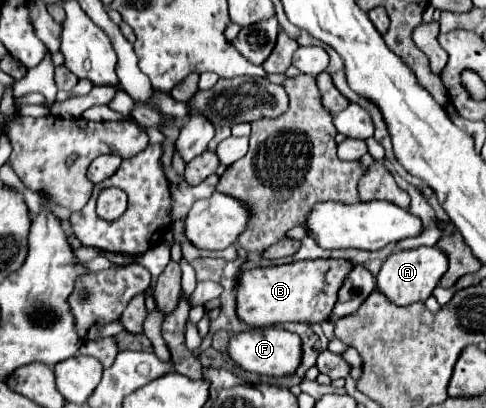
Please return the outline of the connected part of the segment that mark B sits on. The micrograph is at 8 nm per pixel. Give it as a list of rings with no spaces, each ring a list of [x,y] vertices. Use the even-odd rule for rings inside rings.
[[[316,258],[300,260],[270,268],[252,268],[240,274],[238,284],[238,316],[250,326],[264,328],[280,322],[324,322],[330,318],[336,294],[350,274],[354,264],[350,260]]]

